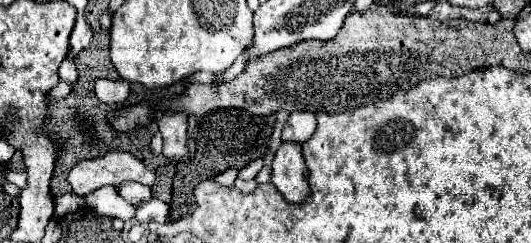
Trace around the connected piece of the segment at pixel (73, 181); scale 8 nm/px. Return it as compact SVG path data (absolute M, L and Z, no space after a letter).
M108 151L102 157L78 161L68 175L72 191L78 197L86 197L90 191L102 185L120 185L122 181L138 181L150 187L154 179L154 171L124 151Z

